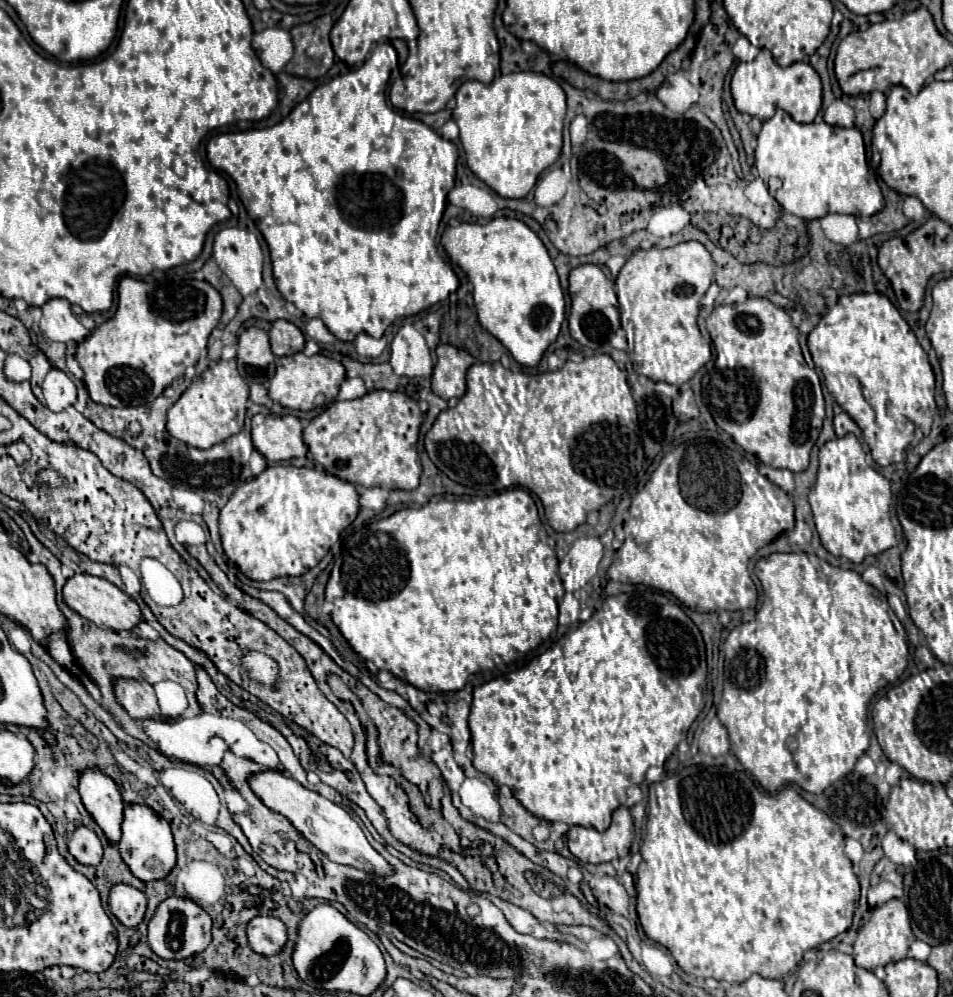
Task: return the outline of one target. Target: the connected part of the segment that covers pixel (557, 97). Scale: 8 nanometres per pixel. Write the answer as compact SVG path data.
M516 72L516 74L506 74L506 76L500 76L496 78L494 82L490 84L480 84L478 80L468 80L464 82L458 92L456 92L456 106L454 106L454 112L452 112L452 118L454 122L458 124L460 128L460 142L464 146L464 152L466 152L466 162L468 162L468 168L474 172L476 178L480 178L482 182L486 182L498 196L502 198L524 198L536 184L538 176L542 170L546 170L548 166L552 166L558 156L560 156L560 150L562 150L562 126L564 126L564 116L566 116L566 94L564 90L560 88L558 82L554 82L550 76L544 76L544 74L536 74L536 72Z

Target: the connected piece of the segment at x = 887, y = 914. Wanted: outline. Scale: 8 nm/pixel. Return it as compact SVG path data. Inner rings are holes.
M890 900L884 902L880 906L876 906L872 910L870 920L862 926L862 930L858 932L858 938L854 942L854 962L856 966L864 968L864 970L874 970L878 966L886 966L890 962L898 962L902 958L906 958L910 944L914 942L914 934L910 928L910 916L906 906L900 900Z

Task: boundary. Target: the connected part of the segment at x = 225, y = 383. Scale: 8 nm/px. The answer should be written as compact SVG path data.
M236 360L210 362L208 370L204 370L180 396L180 400L174 402L174 406L168 410L166 430L186 446L198 450L212 448L214 444L220 444L222 440L242 430L246 416L246 402L248 402L248 386L236 370Z

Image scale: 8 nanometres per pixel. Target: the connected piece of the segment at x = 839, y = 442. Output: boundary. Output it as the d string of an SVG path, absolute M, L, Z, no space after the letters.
M848 434L844 438L834 438L830 442L826 442L820 448L820 468L818 468L818 478L814 484L814 492L810 490L810 506L812 506L812 514L814 514L814 524L816 524L816 532L820 536L822 546L836 558L846 558L850 562L862 562L866 556L876 556L892 546L896 546L896 534L894 534L894 526L890 522L890 482L876 472L874 468L868 466L866 462L866 452L862 448L862 444L858 442L856 436Z

